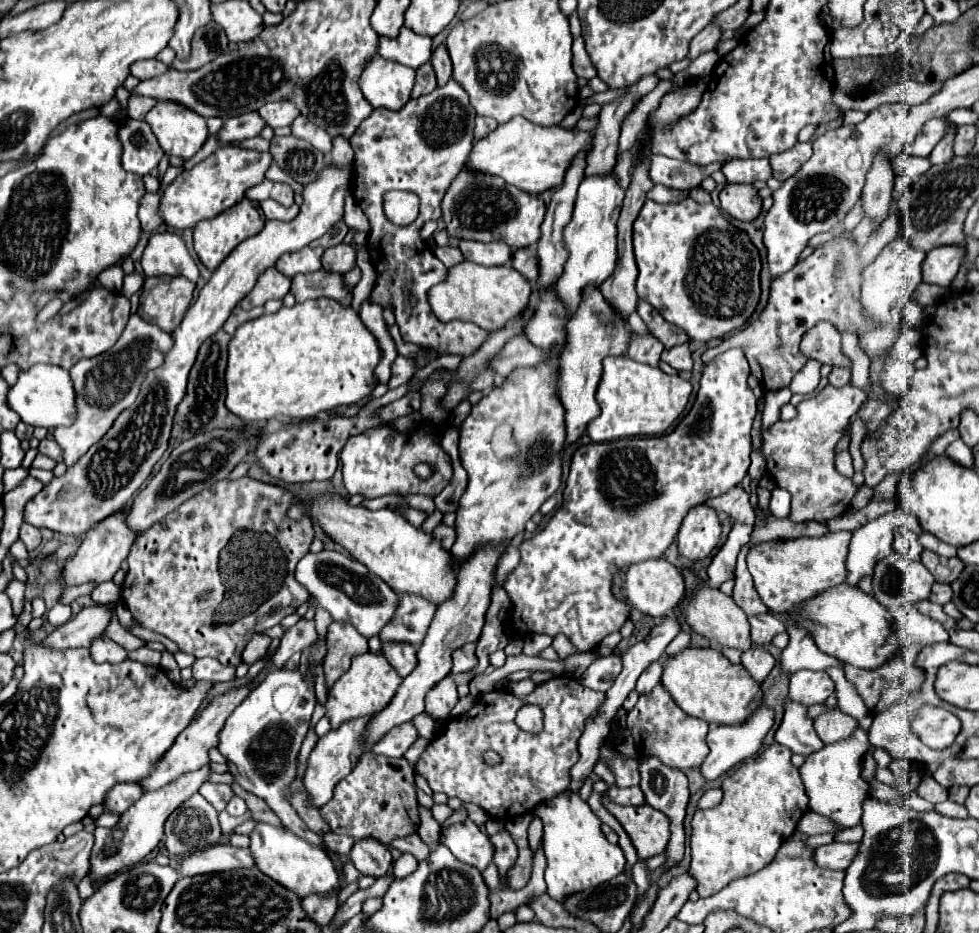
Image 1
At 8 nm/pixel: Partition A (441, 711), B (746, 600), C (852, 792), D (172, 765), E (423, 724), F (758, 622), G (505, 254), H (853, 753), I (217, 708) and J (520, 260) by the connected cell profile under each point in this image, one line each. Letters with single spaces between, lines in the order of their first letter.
A
B
C H
D I
E
F
G
J

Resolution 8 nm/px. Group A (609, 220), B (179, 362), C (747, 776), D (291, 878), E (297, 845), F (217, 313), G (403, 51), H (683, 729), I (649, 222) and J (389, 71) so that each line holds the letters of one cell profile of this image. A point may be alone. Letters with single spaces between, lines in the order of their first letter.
A
B F
C
D E
G
H
I
J

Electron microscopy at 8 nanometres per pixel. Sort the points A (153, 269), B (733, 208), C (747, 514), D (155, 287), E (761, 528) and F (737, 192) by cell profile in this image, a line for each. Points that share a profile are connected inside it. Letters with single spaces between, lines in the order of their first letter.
A
B F
C
D
E

